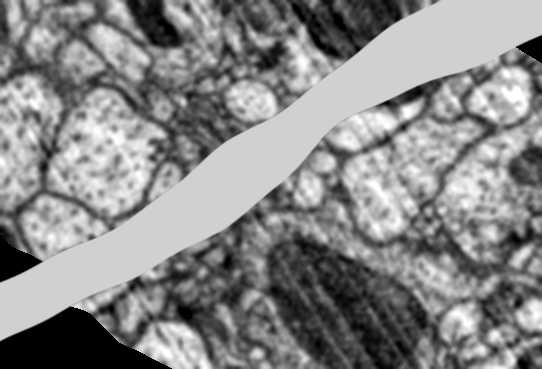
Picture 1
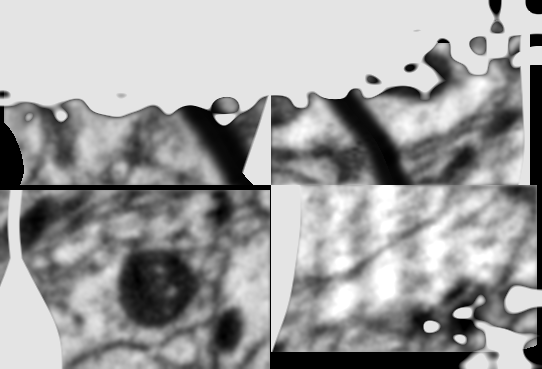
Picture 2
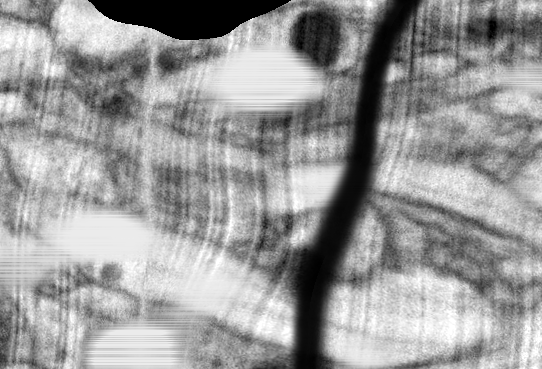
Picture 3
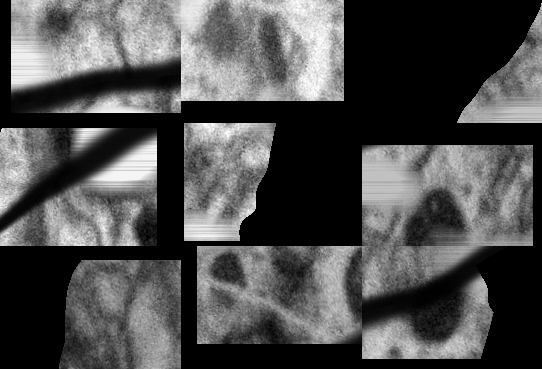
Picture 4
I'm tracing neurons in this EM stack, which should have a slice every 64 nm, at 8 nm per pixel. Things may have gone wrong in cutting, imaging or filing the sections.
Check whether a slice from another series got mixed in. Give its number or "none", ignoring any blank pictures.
1

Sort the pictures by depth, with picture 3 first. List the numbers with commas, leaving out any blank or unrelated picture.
3, 2, 4

